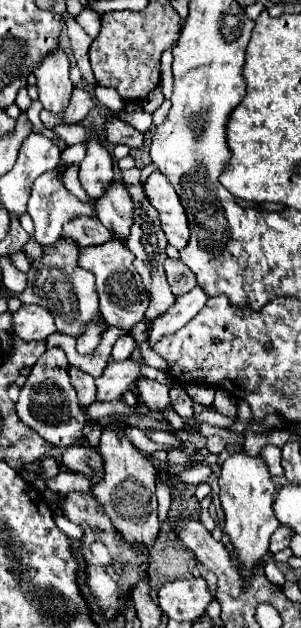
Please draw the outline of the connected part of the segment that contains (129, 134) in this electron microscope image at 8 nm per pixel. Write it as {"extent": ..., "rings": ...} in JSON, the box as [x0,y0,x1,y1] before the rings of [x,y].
{"extent":[106,118,144,148],"rings":[[[114,118],[106,124],[106,140],[112,144],[126,144],[130,148],[142,148],[144,146],[144,132],[138,132],[130,124]]]}

